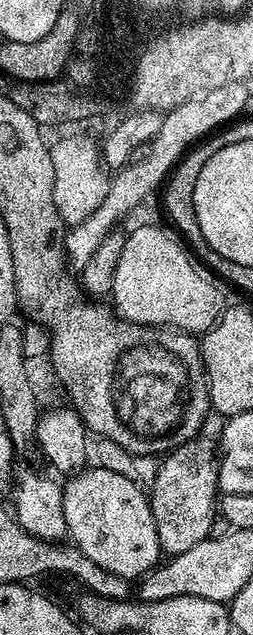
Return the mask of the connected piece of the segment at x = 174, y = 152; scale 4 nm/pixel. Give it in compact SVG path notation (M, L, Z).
M195 97L184 102L181 106L176 106L174 110L168 111L162 120L162 127L159 132L148 143L147 151L149 155L126 165L120 171L115 180L110 181L107 188L107 196L103 196L103 204L83 220L83 224L68 227L65 235L65 256L74 267L80 268L91 260L91 255L95 253L95 248L103 244L103 240L122 225L121 221L152 192L153 189L160 187L165 179L169 177L174 166L181 161L183 155L198 140L204 139L209 131L209 106L201 106L199 98Z

